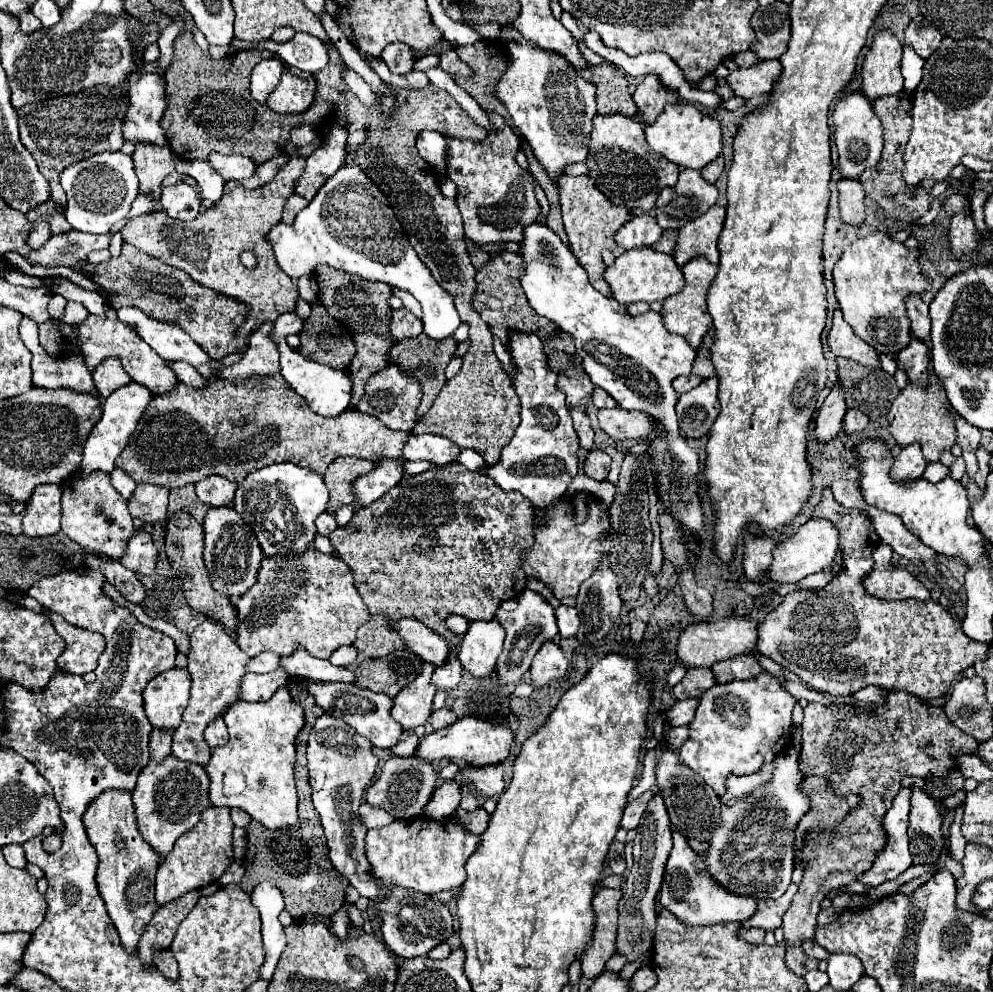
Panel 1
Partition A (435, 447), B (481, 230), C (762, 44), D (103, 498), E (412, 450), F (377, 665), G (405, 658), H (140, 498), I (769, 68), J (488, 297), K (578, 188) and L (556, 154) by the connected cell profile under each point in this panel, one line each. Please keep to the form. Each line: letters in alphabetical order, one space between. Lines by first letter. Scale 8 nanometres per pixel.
A E
B
C
D
F G
H
I
J
K
L

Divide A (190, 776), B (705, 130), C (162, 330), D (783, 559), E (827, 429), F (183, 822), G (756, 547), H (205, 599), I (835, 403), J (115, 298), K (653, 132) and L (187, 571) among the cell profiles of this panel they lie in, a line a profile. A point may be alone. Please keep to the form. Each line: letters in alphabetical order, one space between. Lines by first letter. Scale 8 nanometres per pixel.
A F
B K
C
D
E I
G
H L
J

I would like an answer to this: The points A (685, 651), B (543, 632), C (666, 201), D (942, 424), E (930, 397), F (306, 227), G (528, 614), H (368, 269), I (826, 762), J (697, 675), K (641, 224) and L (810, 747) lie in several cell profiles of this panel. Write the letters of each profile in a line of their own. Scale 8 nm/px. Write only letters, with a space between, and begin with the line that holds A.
A
B G
C
D E
F H
I L
J
K

